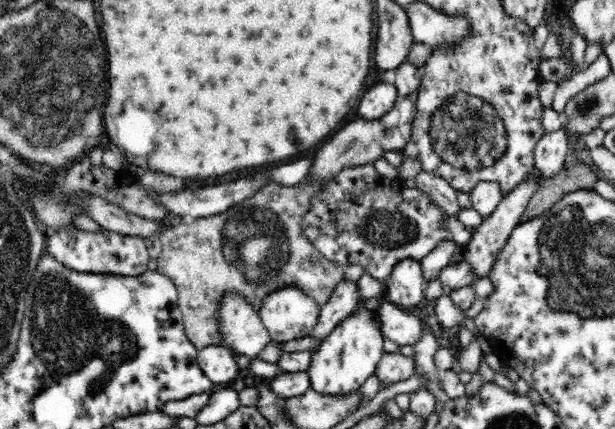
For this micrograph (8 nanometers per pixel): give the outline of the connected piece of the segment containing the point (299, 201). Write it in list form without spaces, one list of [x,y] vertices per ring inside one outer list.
[[[269,184],[253,198],[233,205],[223,214],[196,220],[184,219],[159,234],[162,250],[157,258],[155,271],[167,275],[175,283],[185,334],[198,351],[211,345],[217,346],[221,342],[215,321],[215,308],[217,300],[221,300],[225,292],[242,294],[256,310],[262,305],[262,299],[267,297],[267,294],[283,289],[283,286],[298,286],[321,307],[331,298],[334,288],[344,278],[345,268],[321,254],[303,235],[302,228],[303,216],[311,208],[312,198],[315,198],[319,190],[323,190],[323,185],[289,187]]]

